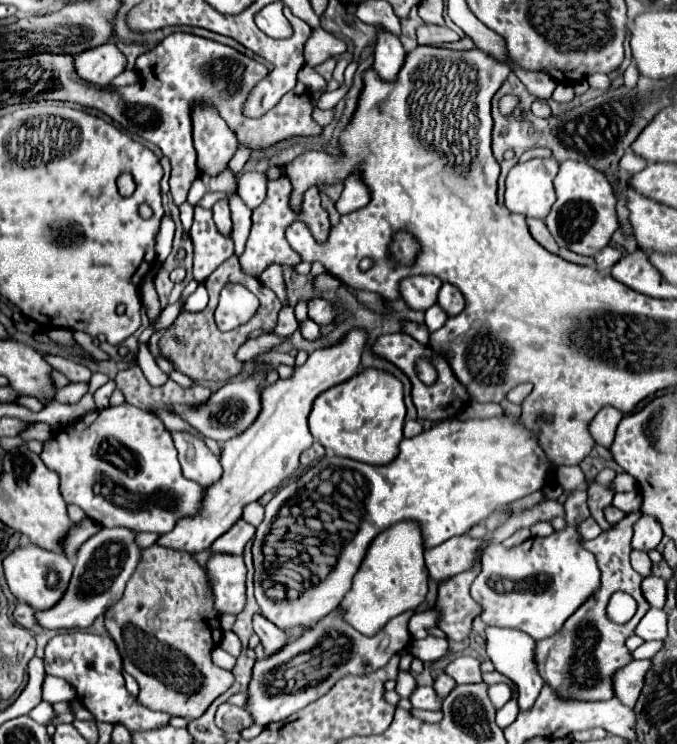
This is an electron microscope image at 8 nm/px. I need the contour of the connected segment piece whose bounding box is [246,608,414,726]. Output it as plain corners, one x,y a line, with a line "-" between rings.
336,608
320,622
316,622
308,632
300,638
292,640
280,656
272,656
272,660
258,660
254,666
254,676
248,686
250,700
248,712
254,716
254,722
260,726
280,722
290,714
302,710
312,704
320,696
324,696
340,678
356,672
374,672
388,664
388,660
410,644
408,620
414,612
408,610
396,618
392,618
380,632
374,636
364,636
354,630
346,620
344,612

